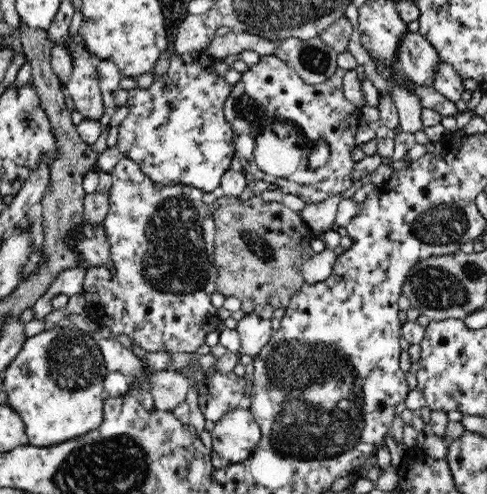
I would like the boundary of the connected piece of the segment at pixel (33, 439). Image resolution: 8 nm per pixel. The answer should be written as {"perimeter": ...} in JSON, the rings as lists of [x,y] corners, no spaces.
{"perimeter":[[[49,325],[45,331],[27,337],[18,356],[6,368],[3,391],[8,396],[10,408],[17,412],[25,424],[29,444],[38,448],[74,440],[86,432],[97,429],[103,421],[103,380],[108,372],[103,354],[92,333],[74,326]]]}

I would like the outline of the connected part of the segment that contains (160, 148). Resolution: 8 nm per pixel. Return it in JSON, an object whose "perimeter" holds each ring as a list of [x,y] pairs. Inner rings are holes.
{"perimeter":[[[204,52],[186,55],[173,53],[168,70],[163,75],[155,76],[149,88],[140,89],[137,86],[128,90],[126,105],[130,112],[118,128],[116,145],[123,158],[138,163],[142,172],[154,183],[184,184],[202,192],[212,192],[220,186],[224,172],[230,169],[230,161],[235,156],[235,134],[224,117],[223,108],[233,86],[216,73],[216,62]]]}

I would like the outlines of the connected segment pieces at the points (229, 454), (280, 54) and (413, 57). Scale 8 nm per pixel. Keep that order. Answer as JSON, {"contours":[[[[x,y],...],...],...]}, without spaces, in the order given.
{"contours":[[[[238,407],[227,412],[211,431],[213,450],[225,465],[240,464],[251,456],[261,439],[261,428],[251,409]]],[[[318,36],[304,41],[286,38],[274,56],[286,62],[304,82],[318,85],[336,72],[338,54]]],[[[406,32],[406,35],[402,35],[402,44],[398,48],[398,62],[406,77],[416,84],[433,87],[436,66],[442,61],[424,36],[416,32]]]]}

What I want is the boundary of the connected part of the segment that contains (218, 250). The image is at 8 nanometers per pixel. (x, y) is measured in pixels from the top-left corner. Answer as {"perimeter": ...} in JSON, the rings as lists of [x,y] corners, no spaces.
{"perimeter":[[[258,194],[248,200],[224,195],[210,210],[215,222],[216,290],[225,297],[236,296],[245,313],[258,305],[286,309],[291,296],[305,285],[301,267],[312,258],[310,242],[318,236],[294,210],[282,202],[265,202]]]}

